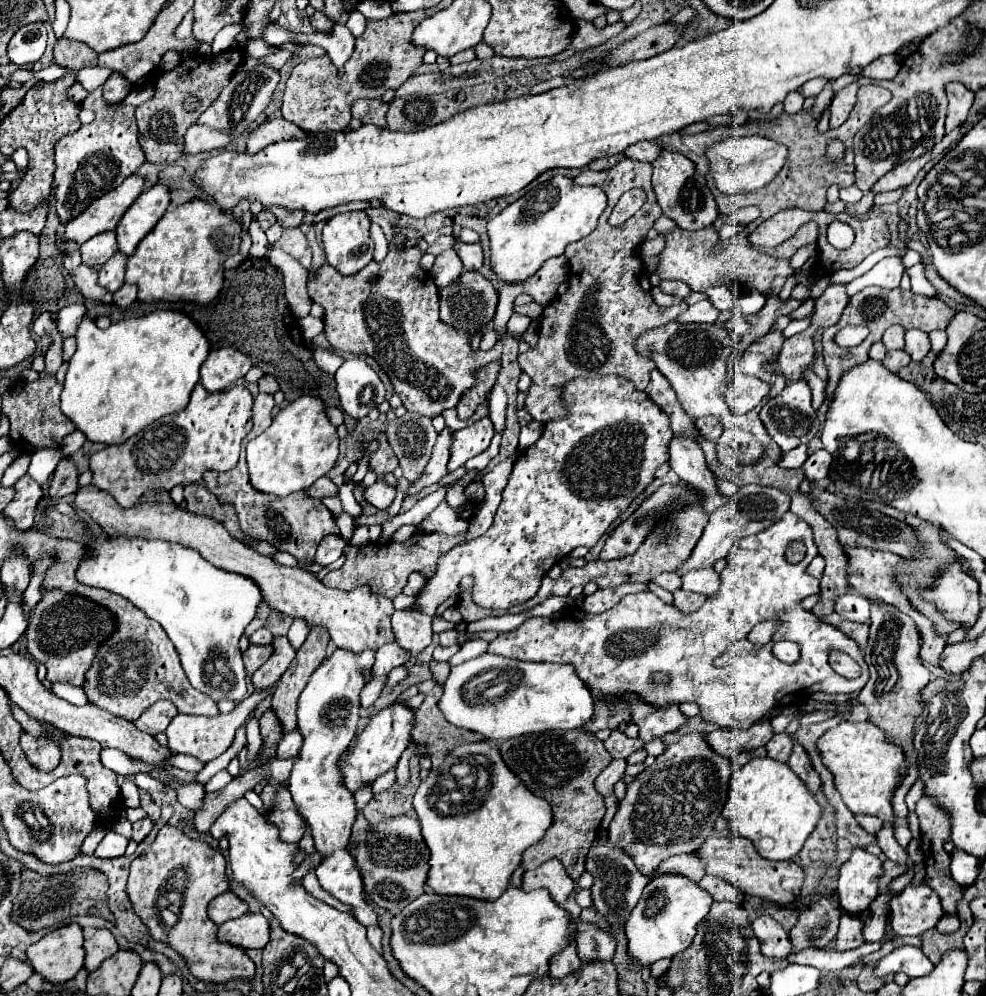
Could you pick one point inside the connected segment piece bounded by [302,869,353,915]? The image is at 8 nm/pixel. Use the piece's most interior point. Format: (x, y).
(310, 882)

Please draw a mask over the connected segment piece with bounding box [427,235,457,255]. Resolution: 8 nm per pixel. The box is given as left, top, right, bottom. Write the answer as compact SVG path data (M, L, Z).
M437 237L431 245L429 245L429 249L427 249L427 253L433 253L433 255L439 255L439 253L443 253L445 249L449 249L449 247L453 247L457 241L453 239L453 237Z

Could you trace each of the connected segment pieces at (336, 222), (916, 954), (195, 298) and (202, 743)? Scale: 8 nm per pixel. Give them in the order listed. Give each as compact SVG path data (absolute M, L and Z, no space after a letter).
M365 211L341 213L325 223L325 259L341 275L355 275L373 259L373 241L369 227L371 221Z
M899 947L895 951L891 951L889 955L885 955L877 967L873 969L873 977L887 977L889 973L905 973L909 979L915 977L925 977L933 971L933 963L927 961L927 957L923 955L923 951L919 947Z
M201 199L183 203L161 217L153 233L137 245L135 253L127 261L125 283L139 289L137 301L155 303L197 303L207 305L217 297L223 285L225 259L239 251L241 223L231 215L225 215L217 205Z
M273 689L269 691L261 691L261 693L253 693L249 699L245 699L243 703L239 703L231 713L223 715L219 713L217 717L197 717L197 715L177 715L171 725L167 727L167 737L169 737L169 749L173 753L185 753L185 755L193 755L203 763L213 761L215 757L219 757L223 751L227 751L227 747L233 743L235 731L237 727L245 721L245 717L269 695L273 693Z

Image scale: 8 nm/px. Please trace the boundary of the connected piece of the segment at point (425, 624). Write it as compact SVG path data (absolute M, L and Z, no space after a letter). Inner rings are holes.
M403 609L393 613L391 623L393 623L395 643L401 649L409 651L411 657L417 657L431 643L433 631L429 615L423 615L417 609Z

